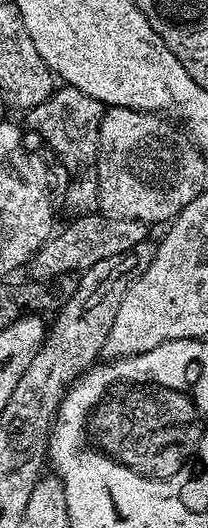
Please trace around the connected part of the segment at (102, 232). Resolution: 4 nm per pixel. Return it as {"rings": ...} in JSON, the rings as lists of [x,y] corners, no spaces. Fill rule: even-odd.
{"rings":[[[99,212],[83,214],[75,217],[66,227],[59,229],[39,250],[30,257],[28,271],[35,283],[45,284],[65,274],[78,274],[92,268],[92,264],[100,264],[100,260],[108,260],[108,256],[120,256],[120,252],[128,252],[128,248],[136,248],[136,244],[147,241],[147,223],[123,218],[108,218]]]}

